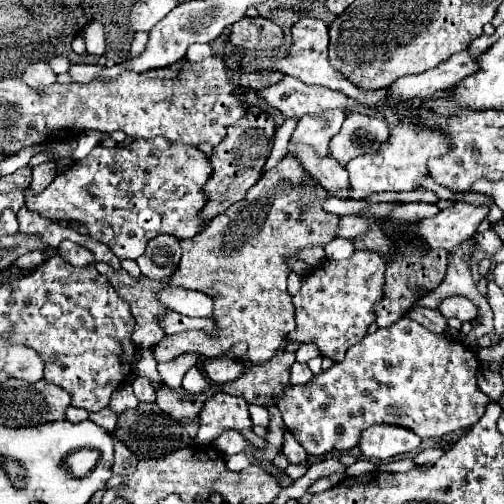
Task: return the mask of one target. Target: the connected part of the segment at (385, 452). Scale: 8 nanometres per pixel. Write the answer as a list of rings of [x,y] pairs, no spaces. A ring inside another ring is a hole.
[[[374,425],[362,433],[360,449],[366,457],[390,459],[394,455],[414,451],[420,443],[422,439],[408,429],[396,425]]]

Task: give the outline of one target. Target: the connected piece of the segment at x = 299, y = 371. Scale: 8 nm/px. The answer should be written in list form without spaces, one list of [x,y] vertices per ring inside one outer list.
[[[294,363],[290,371],[290,385],[304,385],[312,379],[312,371],[306,363]]]

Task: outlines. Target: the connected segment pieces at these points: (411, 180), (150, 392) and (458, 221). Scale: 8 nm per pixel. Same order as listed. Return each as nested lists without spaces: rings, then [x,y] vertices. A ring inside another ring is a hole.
[[[400,123],[392,127],[392,135],[386,143],[380,145],[380,151],[372,155],[362,155],[352,159],[346,165],[348,181],[350,181],[350,199],[364,199],[370,193],[382,193],[382,191],[412,191],[416,189],[416,181],[424,175],[428,175],[426,163],[432,157],[440,157],[450,151],[448,139],[436,131],[424,129],[416,123]]]
[[[136,377],[134,383],[132,383],[132,387],[134,387],[134,393],[136,393],[136,397],[138,397],[140,403],[152,403],[152,401],[156,401],[154,385],[146,377]]]
[[[454,201],[452,207],[440,211],[432,219],[418,223],[418,237],[426,247],[452,249],[464,239],[472,237],[478,225],[488,217],[490,207],[486,203],[474,205],[468,201]]]

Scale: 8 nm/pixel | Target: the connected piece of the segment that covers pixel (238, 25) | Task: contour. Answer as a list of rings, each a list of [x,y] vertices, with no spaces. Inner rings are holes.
[[[244,17],[232,25],[230,41],[242,49],[270,51],[282,45],[282,29],[264,17]]]

